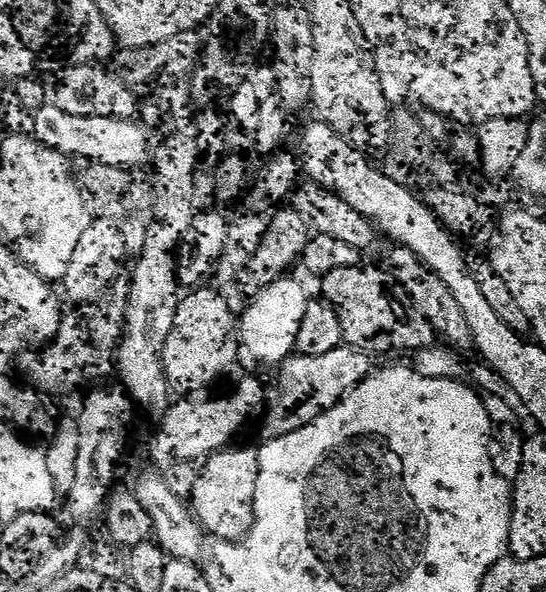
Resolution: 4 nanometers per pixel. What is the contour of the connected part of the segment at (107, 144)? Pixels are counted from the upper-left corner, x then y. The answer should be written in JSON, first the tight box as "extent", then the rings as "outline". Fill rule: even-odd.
{"extent":[32,104,149,169],"outline":[[[47,104],[32,114],[33,140],[63,153],[70,159],[82,157],[82,162],[103,163],[107,167],[129,169],[133,165],[145,165],[149,159],[149,134],[140,124],[132,120],[117,118],[84,117],[83,115],[67,115],[56,107]]]}

